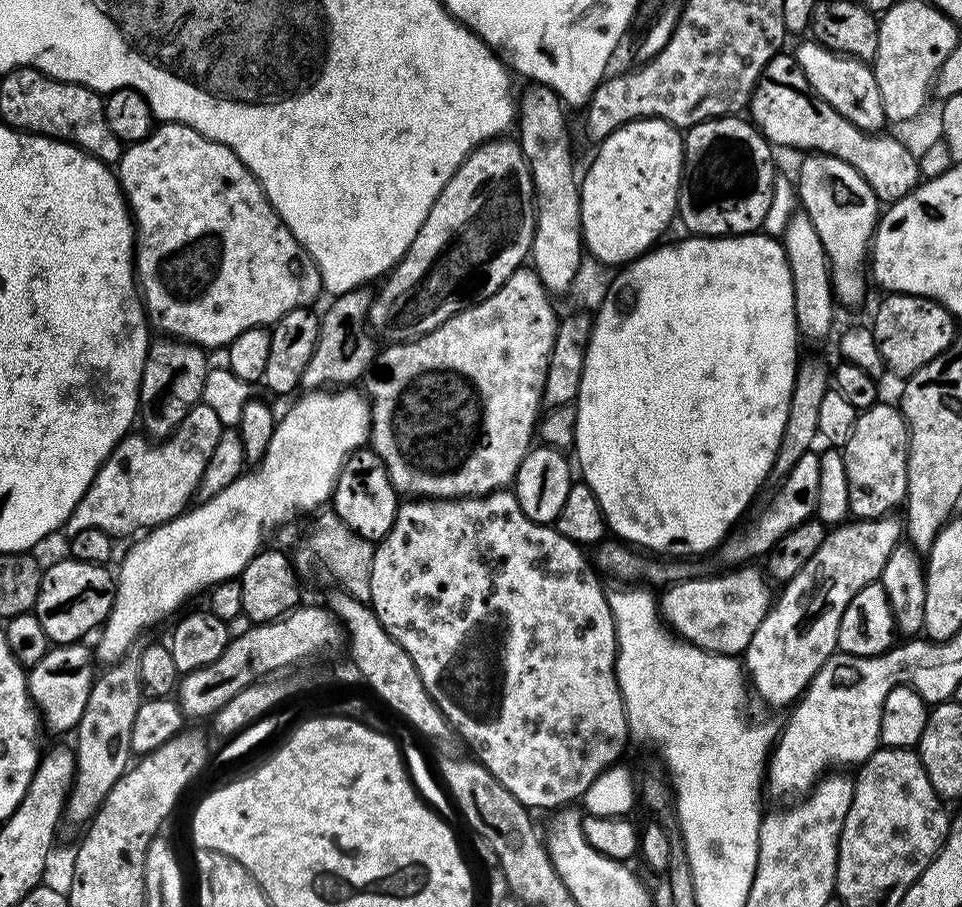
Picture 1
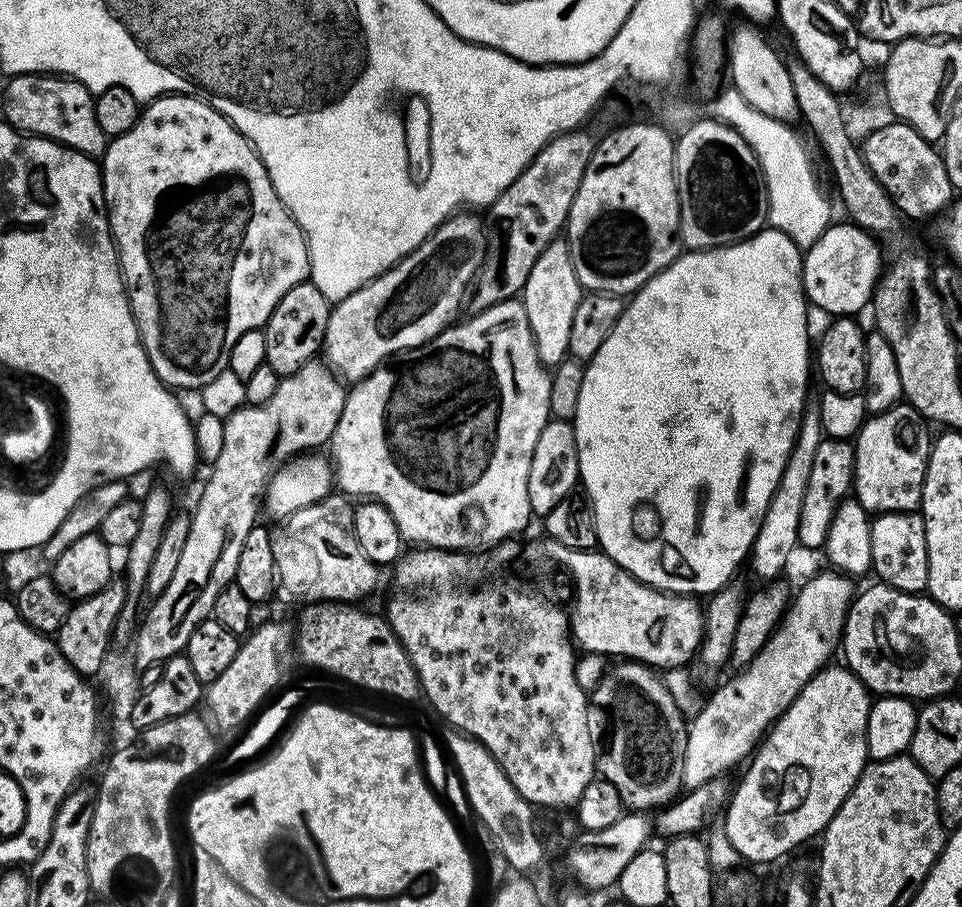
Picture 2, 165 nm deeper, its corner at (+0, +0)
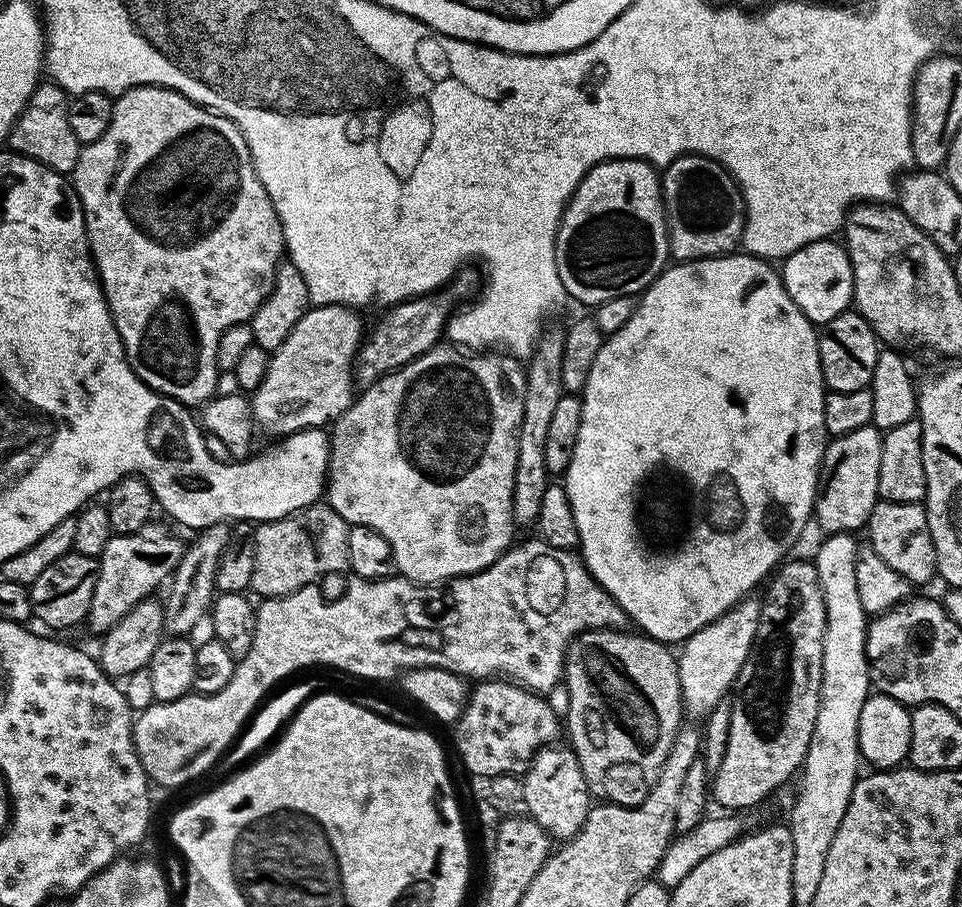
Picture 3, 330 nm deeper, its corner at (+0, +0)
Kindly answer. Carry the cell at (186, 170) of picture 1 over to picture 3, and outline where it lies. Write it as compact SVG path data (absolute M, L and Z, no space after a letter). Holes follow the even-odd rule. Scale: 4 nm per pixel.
M156 84L127 88L115 97L106 134L102 134L98 142L81 147L76 169L70 174L70 183L76 189L76 196L80 199L84 211L88 249L92 251L92 262L96 265L96 274L100 278L100 289L104 292L129 366L134 370L136 377L146 382L146 386L150 386L153 392L160 392L164 396L174 398L180 404L189 406L207 404L217 395L218 338L222 338L222 334L230 330L230 326L251 321L258 306L270 294L276 270L280 267L286 252L280 219L254 170L252 155L238 126L219 112L203 108L200 104L186 99L181 92L173 92L170 88L160 88Z

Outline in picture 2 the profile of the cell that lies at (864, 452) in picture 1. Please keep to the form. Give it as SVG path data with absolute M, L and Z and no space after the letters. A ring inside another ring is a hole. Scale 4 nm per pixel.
M901 402L885 412L869 415L854 437L854 474L852 475L852 492L854 499L869 514L882 512L914 512L919 509L928 456L932 453L933 433L928 433L929 421L914 406Z

